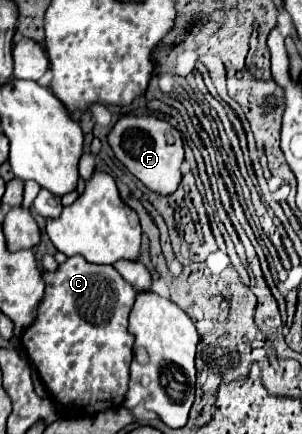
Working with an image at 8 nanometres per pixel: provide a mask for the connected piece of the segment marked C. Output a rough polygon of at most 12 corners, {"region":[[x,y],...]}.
{"region":[[82,256],[44,272],[22,344],[68,416],[122,406],[136,290]]}

